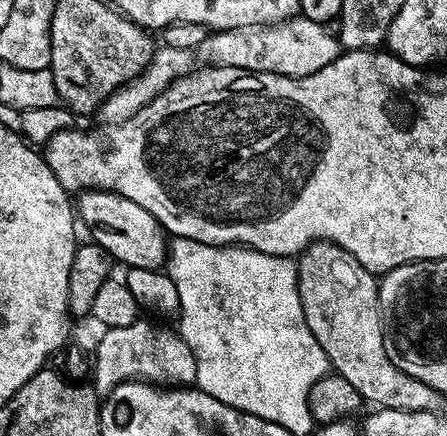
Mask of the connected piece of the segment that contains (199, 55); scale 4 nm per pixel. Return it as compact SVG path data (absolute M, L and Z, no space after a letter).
M293 17L284 19L281 23L263 23L253 27L211 32L208 39L202 41L202 45L198 45L195 51L161 46L153 53L150 65L146 65L141 75L119 87L101 105L98 112L99 122L107 125L126 121L134 113L138 113L138 109L142 109L154 97L158 97L158 93L166 90L174 80L187 75L197 64L237 67L247 71L285 75L291 79L308 79L310 73L323 71L326 65L330 65L330 61L334 61L342 53L339 38L333 32L331 35L328 30L329 28L323 23Z

